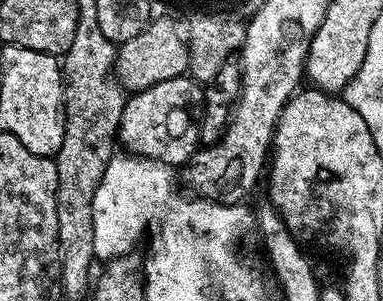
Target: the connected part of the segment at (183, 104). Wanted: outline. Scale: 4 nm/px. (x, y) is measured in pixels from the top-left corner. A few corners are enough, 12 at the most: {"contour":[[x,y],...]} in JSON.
{"contour":[[189,75],[131,92],[123,150],[171,167],[198,152],[204,89]]}

